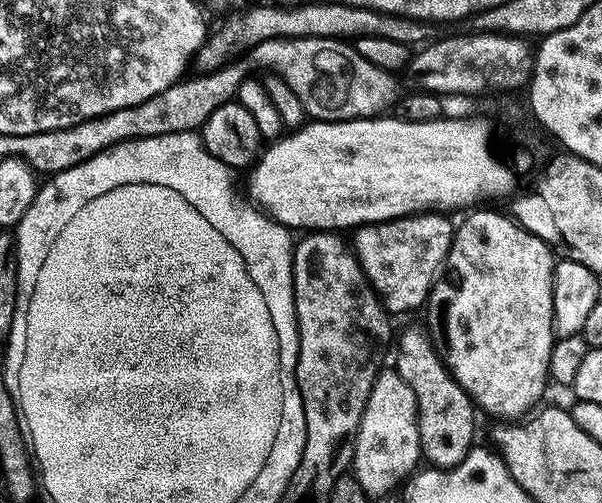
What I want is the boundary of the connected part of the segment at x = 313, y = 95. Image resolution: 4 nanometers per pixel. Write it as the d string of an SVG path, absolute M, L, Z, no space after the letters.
M271 38L262 40L262 44L254 48L254 54L257 60L266 66L264 68L267 71L286 80L286 84L290 84L294 96L302 100L305 115L317 122L345 122L355 118L375 118L391 111L388 109L391 106L393 109L397 105L402 94L402 89L400 90L395 76L392 75L395 73L391 69L383 70L370 64L366 56L357 52L355 45L338 38Z

